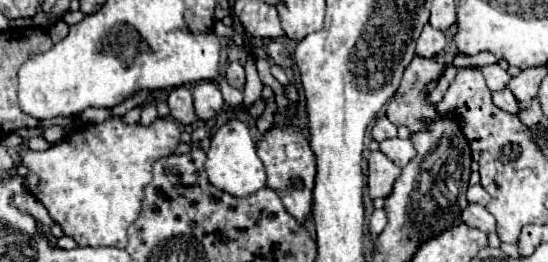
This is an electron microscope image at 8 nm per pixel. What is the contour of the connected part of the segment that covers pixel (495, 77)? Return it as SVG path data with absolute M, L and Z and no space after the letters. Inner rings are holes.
M486 65L486 67L482 67L480 71L482 71L482 75L484 75L490 91L500 91L500 89L504 89L504 87L508 85L508 81L510 81L510 75L508 75L500 65Z

